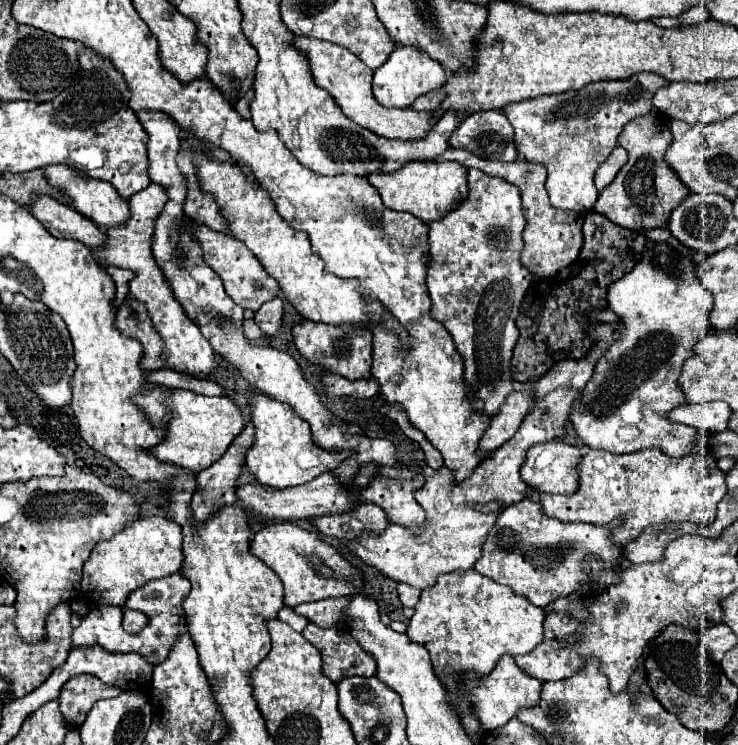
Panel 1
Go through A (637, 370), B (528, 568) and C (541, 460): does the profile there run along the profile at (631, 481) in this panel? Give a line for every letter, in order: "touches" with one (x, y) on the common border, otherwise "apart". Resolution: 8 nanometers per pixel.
A: touches (642, 450)
B: touches (581, 522)
C: touches (559, 493)

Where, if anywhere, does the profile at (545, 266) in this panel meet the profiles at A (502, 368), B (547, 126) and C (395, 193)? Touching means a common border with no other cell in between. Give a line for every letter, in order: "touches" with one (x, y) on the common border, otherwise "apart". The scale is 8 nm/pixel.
A: touches (521, 206)
B: touches (547, 191)
C: touches (452, 160)

